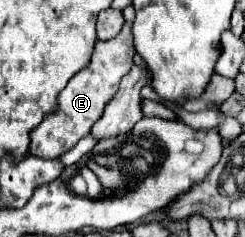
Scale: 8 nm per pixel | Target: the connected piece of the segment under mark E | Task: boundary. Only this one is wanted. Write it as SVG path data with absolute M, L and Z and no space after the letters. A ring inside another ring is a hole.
M125 22L117 38L95 44L91 62L69 80L69 84L57 98L55 112L47 114L41 126L31 130L29 152L41 158L59 158L61 154L71 150L81 138L85 138L91 132L91 126L101 118L105 102L109 102L109 98L117 92L121 78L131 70L133 56L135 48L133 48L132 23Z

